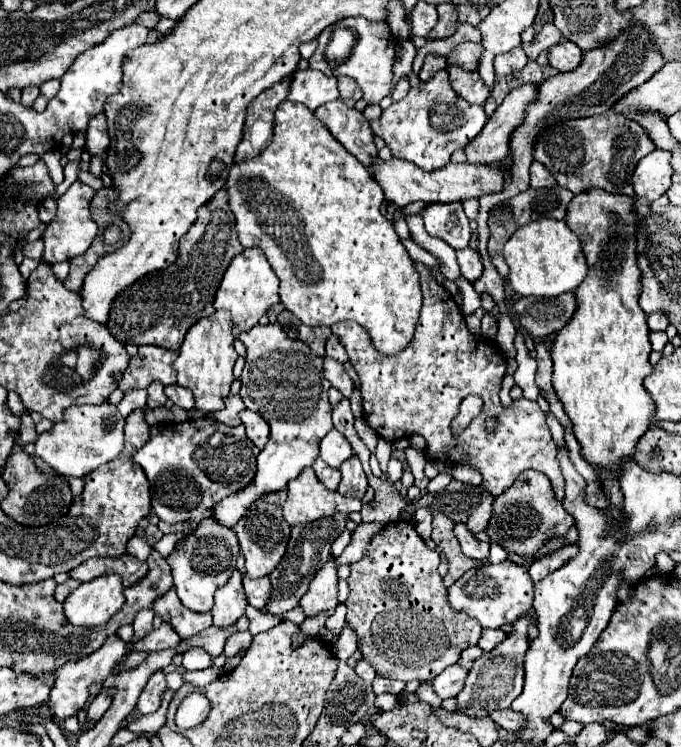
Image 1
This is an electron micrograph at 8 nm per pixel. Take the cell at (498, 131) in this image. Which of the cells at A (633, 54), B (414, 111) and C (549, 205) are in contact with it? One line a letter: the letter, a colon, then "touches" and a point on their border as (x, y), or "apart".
A: touches (523, 119)
B: touches (477, 133)
C: apart

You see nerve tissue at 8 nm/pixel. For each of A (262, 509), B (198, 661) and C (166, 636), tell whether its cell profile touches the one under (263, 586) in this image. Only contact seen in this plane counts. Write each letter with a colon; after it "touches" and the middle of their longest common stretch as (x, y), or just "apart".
A: touches (257, 577)
B: apart
C: apart

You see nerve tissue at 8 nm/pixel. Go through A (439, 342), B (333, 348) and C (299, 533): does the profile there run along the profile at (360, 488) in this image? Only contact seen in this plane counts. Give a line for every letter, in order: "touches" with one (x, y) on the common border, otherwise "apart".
A: apart
B: apart
C: apart

